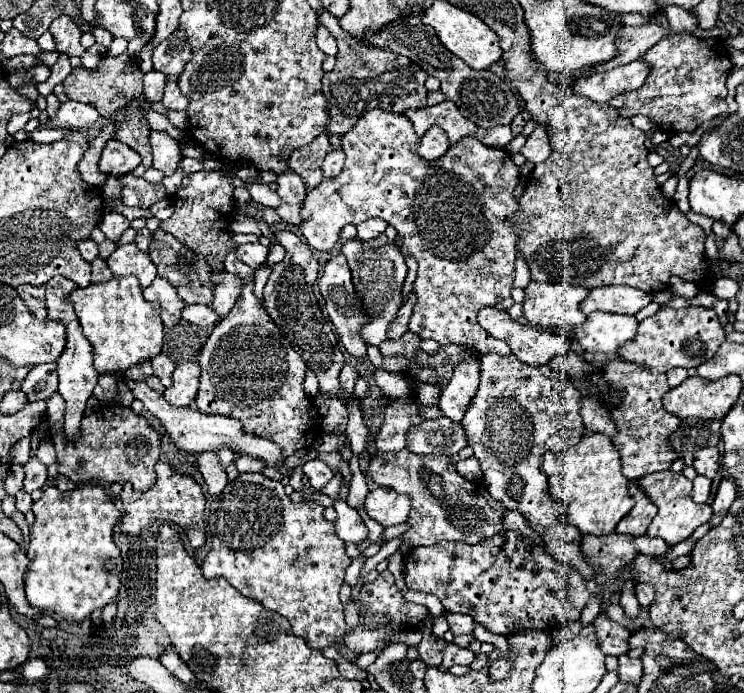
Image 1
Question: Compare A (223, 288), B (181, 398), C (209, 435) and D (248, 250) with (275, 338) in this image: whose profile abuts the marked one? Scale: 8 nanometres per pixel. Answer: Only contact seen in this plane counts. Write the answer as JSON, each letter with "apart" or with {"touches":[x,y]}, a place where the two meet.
{"A":{"touches":[240,292]},"B":{"touches":[198,384]},"C":{"touches":[242,428]},"D":{"touches":[243,262]}}

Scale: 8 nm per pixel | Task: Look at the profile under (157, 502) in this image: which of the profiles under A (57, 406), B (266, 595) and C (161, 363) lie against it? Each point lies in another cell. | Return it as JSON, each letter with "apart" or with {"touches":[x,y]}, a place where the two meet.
{"A":{"touches":[150,486]},"B":{"touches":[206,506]},"C":"apart"}

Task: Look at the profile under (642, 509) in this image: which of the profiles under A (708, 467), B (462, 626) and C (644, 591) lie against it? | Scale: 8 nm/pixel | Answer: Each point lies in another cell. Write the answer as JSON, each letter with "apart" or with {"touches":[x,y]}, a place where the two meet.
{"A":"apart","B":"apart","C":"apart"}

